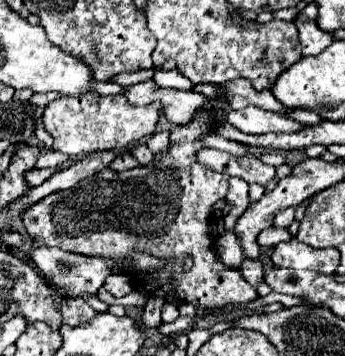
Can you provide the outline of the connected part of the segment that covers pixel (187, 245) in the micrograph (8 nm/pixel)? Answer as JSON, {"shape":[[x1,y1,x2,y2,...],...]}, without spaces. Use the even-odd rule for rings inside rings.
{"shape":[[209,101,199,115,193,115,193,123,187,123,185,127,175,127,169,137,169,147,155,153,153,163,149,165,137,165,135,169,117,173,113,169,103,169,97,175,83,179,77,187,59,191,55,195,47,195,33,207,29,207,23,213,23,225,25,231,33,243,33,247,45,245,45,247,59,247,63,251,81,253,81,255,103,255,111,259,121,259,131,251,143,251,149,255,165,257,175,263,169,265,167,271,161,275,149,275,141,281,135,281,139,291,145,291,147,295,157,295,167,301,187,301,205,309,213,307,225,307,231,303,249,303,257,299,255,287,251,287,239,269,227,269,219,259,215,251,215,239,207,233,207,227,211,223,211,207,221,201,227,193,227,181,229,175,221,175,201,163,197,163,197,151,205,149,205,145,199,141,201,137,209,135,215,127,215,113,227,111,227,105,221,101],[185,257,193,257,191,271,183,271]]}

